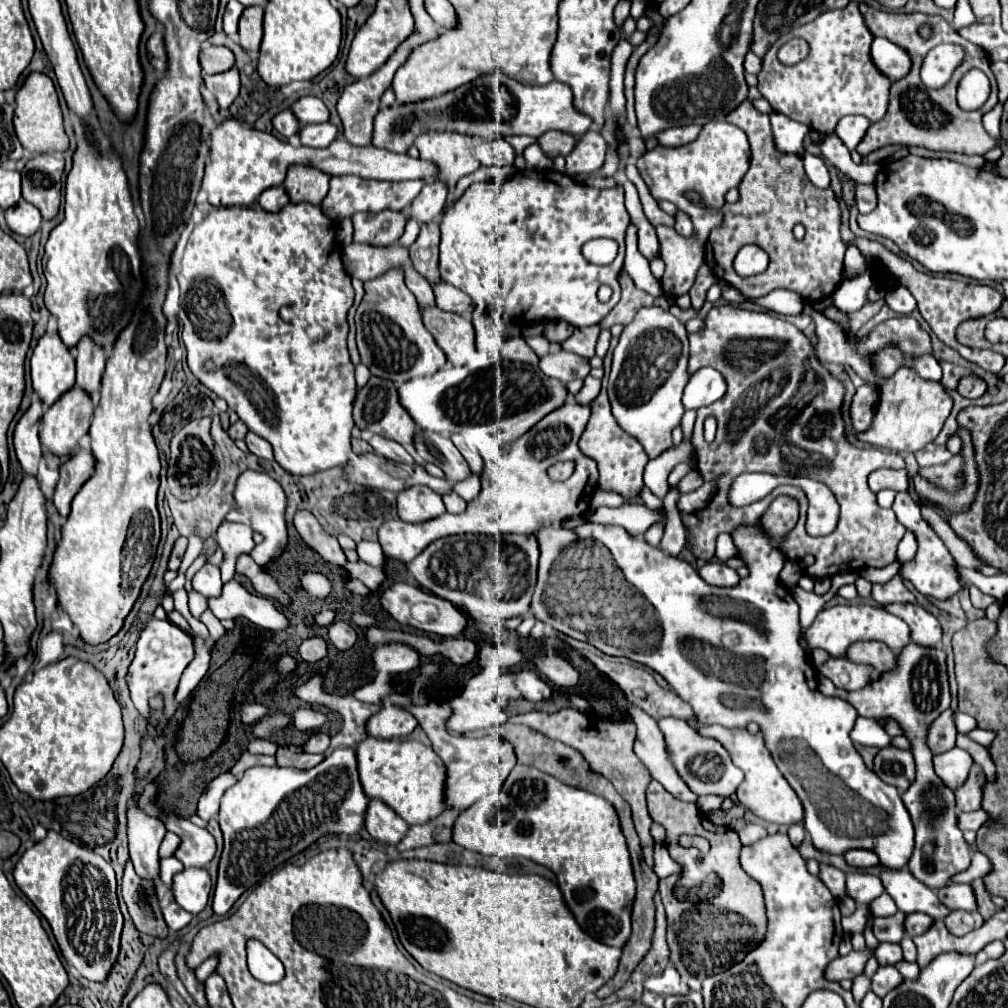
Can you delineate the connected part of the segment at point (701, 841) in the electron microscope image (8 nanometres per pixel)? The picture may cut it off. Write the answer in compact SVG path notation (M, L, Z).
M682 836L683 840L681 837L679 838L679 844L683 847L696 847L699 849L700 854L699 858L702 859L709 851L710 849L710 844L707 842L706 839L699 837L699 836Z

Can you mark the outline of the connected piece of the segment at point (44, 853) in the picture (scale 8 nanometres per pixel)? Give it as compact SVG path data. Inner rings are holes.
M56 831L24 851L14 867L14 881L22 893L48 919L52 933L78 973L92 981L102 981L118 957L118 941L122 931L122 913L116 899L114 869L94 851L64 839Z

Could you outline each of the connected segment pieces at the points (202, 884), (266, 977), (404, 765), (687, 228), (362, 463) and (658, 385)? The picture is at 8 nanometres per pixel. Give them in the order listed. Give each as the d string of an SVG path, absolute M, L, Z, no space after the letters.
M190 867L174 875L172 883L174 899L180 907L184 907L192 915L200 913L206 907L210 889L212 889L212 879L204 867Z
M248 941L247 964L250 973L262 983L278 983L284 979L284 965L260 941Z
M366 737L356 745L358 775L368 799L380 799L392 807L408 825L420 825L438 817L444 805L444 761L426 747L410 739L374 739Z
M680 210L675 216L675 230L682 236L690 236L693 233L693 224L690 218Z
M372 453L354 455L346 465L346 475L354 483L370 485L374 489L386 489L394 493L400 493L402 489L410 489L414 485L426 485L440 495L448 495L454 491L446 479L428 475L422 469L422 465L394 463Z
M650 305L650 307L642 307L636 317L632 319L632 323L628 323L620 335L620 341L614 349L614 359L612 359L612 371L610 371L610 389L608 389L608 397L612 403L612 415L616 419L616 423L632 437L636 437L644 451L648 453L650 459L656 459L660 453L672 449L672 429L676 425L680 425L680 419L684 415L684 407L682 407L682 391L690 379L690 375L686 373L688 367L688 333L684 329L684 325L666 309L658 307L658 305Z

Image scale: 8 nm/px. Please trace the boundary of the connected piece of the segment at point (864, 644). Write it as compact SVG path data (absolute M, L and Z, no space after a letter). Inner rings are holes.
M856 641L848 647L846 659L852 663L864 663L874 669L874 677L882 677L896 669L898 651L892 651L882 641Z

